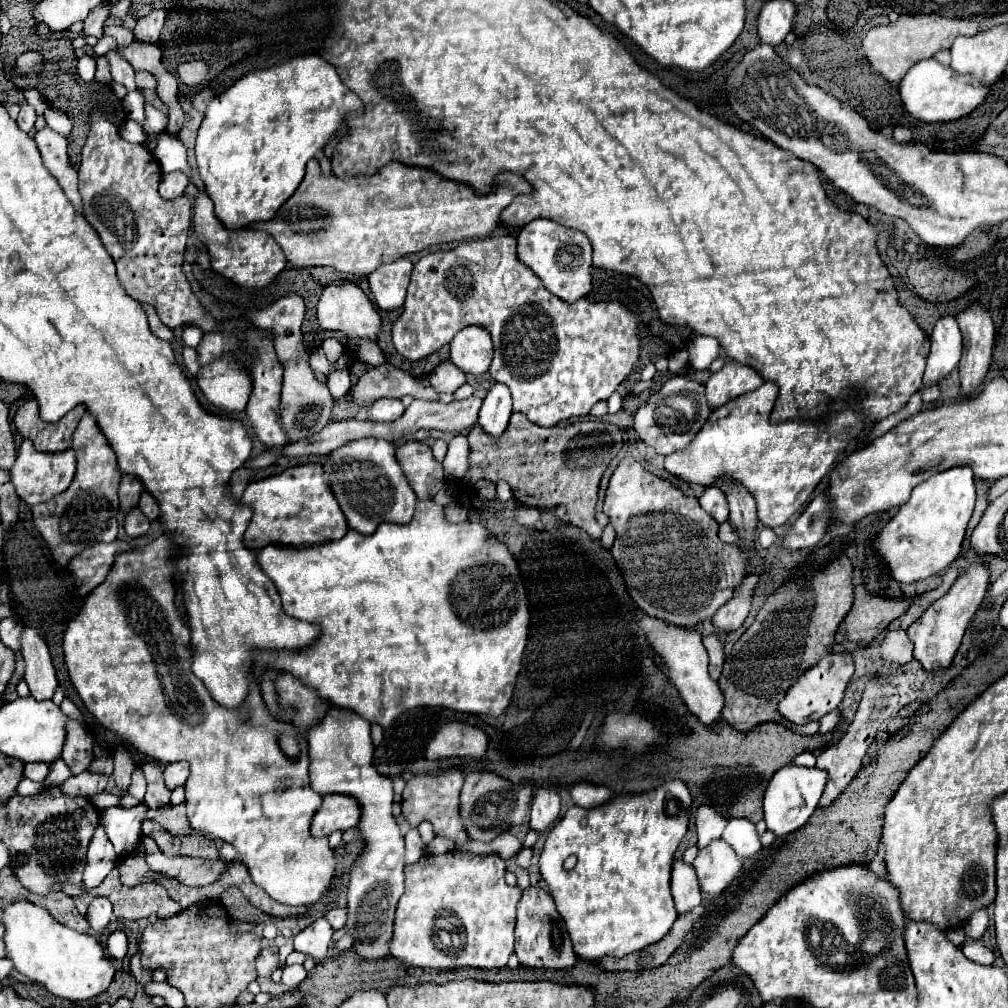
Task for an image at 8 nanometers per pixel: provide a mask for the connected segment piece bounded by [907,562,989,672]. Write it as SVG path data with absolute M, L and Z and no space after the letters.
M973 562L963 568L959 578L951 584L949 592L945 596L941 596L939 600L935 600L921 614L921 618L915 620L907 628L907 636L915 644L913 656L915 656L915 660L919 660L923 664L923 668L927 672L937 672L937 670L943 670L951 664L951 660L961 644L963 632L965 632L969 620L973 618L973 614L977 612L977 608L981 606L987 588L989 588L989 564Z

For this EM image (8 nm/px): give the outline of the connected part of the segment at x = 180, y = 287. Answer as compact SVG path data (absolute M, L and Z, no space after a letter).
M101 116L99 122L93 122L89 138L83 146L79 166L79 194L83 198L87 222L97 230L103 246L115 260L117 278L121 286L131 298L155 306L161 322L169 328L177 328L191 322L199 326L203 332L218 330L220 323L201 306L181 268L183 252L187 248L187 234L191 226L191 202L185 196L175 200L163 200L157 192L161 176L163 174L159 162L153 158L149 148L145 148L143 144L131 144L123 140L119 130Z

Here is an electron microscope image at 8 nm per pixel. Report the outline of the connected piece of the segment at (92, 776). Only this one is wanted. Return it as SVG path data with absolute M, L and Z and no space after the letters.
M87 770L87 772L79 774L79 776L67 778L63 784L59 784L59 790L61 790L61 794L71 796L71 798L79 798L79 796L81 798L91 798L95 794L105 792L107 782L109 782L107 774Z

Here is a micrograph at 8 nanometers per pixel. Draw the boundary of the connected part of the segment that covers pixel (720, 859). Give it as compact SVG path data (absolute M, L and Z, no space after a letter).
M717 840L699 850L693 862L701 892L707 896L719 896L727 886L731 886L739 878L741 866L743 862L725 840Z

